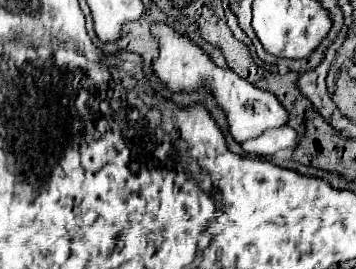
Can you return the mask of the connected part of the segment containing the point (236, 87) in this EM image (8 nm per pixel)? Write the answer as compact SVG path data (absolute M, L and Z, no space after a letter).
M166 23L152 24L150 32L159 42L159 57L154 63L156 77L173 93L192 91L199 87L209 88L210 93L216 97L218 105L226 111L230 133L238 143L244 143L270 129L286 125L288 119L286 109L278 103L278 99L272 93L254 87L246 79L234 75L234 71L230 69L216 67L212 57L202 47L198 47L188 35L174 31Z

